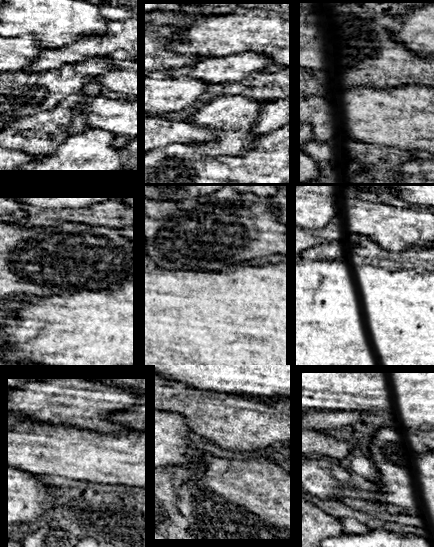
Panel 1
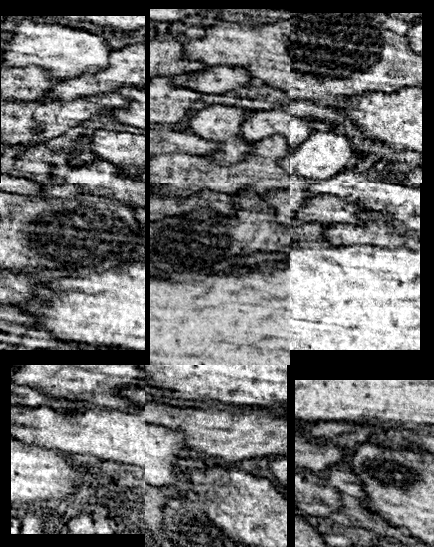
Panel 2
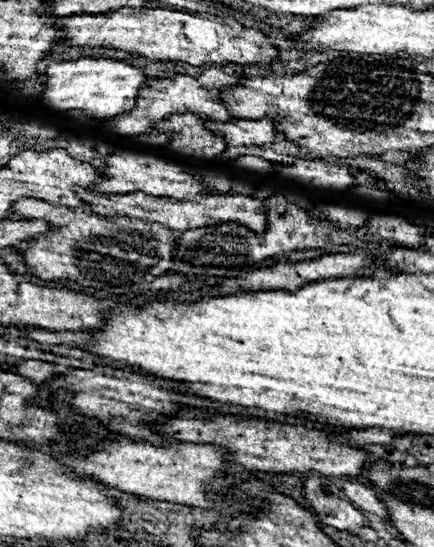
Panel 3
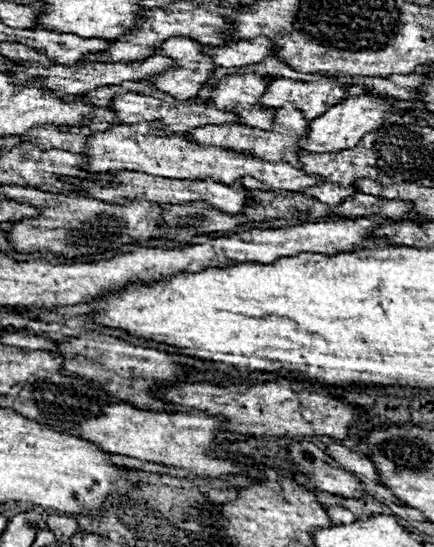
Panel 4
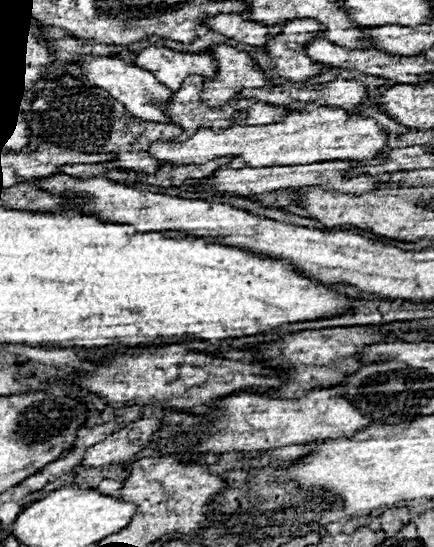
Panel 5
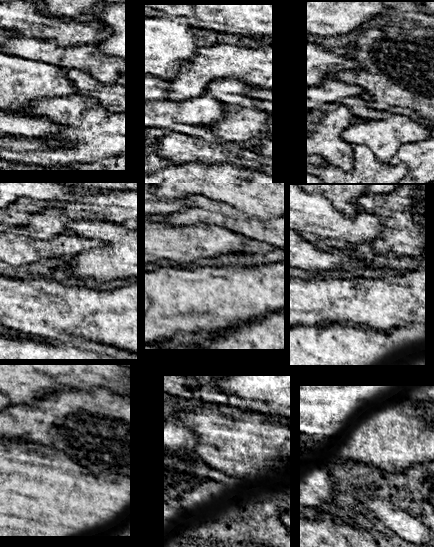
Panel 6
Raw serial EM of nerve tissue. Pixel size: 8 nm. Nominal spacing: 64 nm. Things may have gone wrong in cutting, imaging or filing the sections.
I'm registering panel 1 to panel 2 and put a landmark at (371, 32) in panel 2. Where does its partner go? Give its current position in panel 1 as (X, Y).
(367, 29)

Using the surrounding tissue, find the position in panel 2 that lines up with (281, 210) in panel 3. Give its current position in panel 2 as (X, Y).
(256, 206)

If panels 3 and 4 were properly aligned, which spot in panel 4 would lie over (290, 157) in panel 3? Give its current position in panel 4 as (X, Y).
(271, 75)

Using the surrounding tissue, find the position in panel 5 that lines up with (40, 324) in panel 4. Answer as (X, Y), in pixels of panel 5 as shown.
(430, 318)

